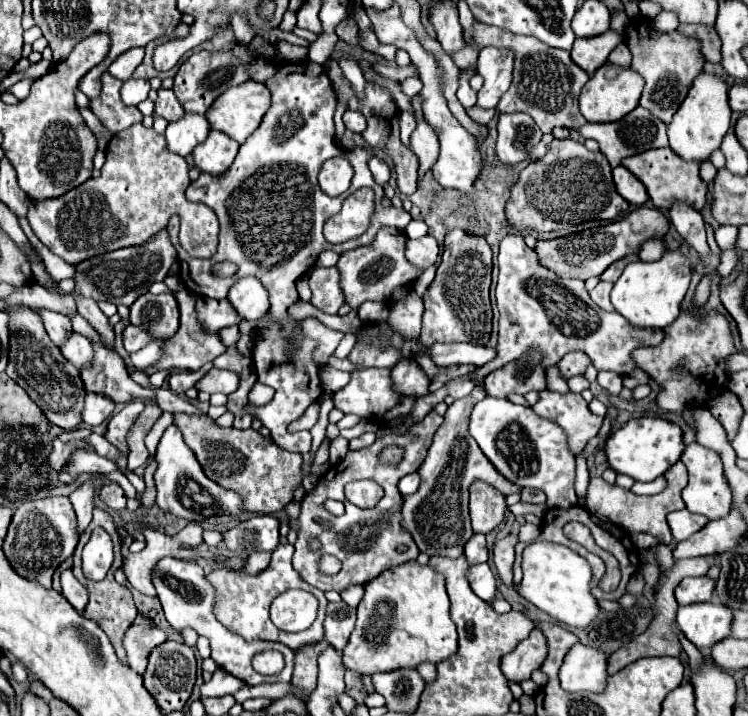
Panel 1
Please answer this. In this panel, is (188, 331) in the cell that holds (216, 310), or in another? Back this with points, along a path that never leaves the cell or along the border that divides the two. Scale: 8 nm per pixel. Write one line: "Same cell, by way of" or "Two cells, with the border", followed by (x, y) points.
Two cells, with the border (198, 296), (195, 305), (197, 319), (201, 322), (201, 325), (209, 333), (218, 333)

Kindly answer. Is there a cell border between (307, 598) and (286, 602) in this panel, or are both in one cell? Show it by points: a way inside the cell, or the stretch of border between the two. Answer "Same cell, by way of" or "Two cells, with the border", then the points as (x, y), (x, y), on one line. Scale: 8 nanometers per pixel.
Same cell, by way of (298, 605)

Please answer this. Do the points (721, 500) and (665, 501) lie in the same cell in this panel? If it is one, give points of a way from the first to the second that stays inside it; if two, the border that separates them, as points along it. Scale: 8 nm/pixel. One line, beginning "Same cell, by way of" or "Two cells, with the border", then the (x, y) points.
Two cells, with the border (680, 460), (683, 461), (687, 471), (689, 471), (689, 483), (687, 483), (682, 492), (686, 508)

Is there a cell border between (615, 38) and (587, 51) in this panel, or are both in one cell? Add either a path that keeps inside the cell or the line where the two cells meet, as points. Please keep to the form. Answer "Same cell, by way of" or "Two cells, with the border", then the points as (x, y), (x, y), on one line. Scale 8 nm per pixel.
Same cell, by way of (600, 43)

